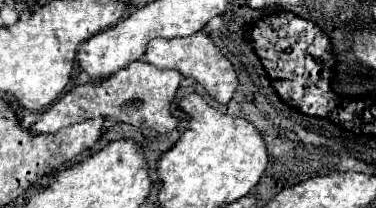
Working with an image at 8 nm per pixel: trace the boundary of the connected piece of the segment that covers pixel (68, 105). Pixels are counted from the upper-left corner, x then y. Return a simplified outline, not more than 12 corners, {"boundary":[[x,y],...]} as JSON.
{"boundary":[[132,61],[72,87],[30,131],[114,117],[176,129],[182,73]]}

